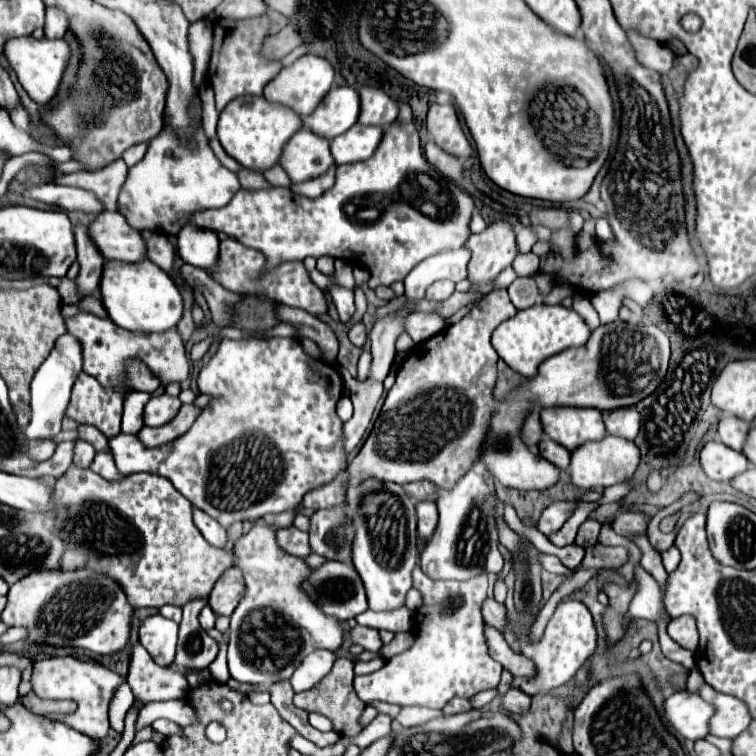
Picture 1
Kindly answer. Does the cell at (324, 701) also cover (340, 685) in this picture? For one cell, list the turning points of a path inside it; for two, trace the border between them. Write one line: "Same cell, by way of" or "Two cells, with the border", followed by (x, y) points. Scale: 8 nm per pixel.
Same cell, by way of (334, 694)

